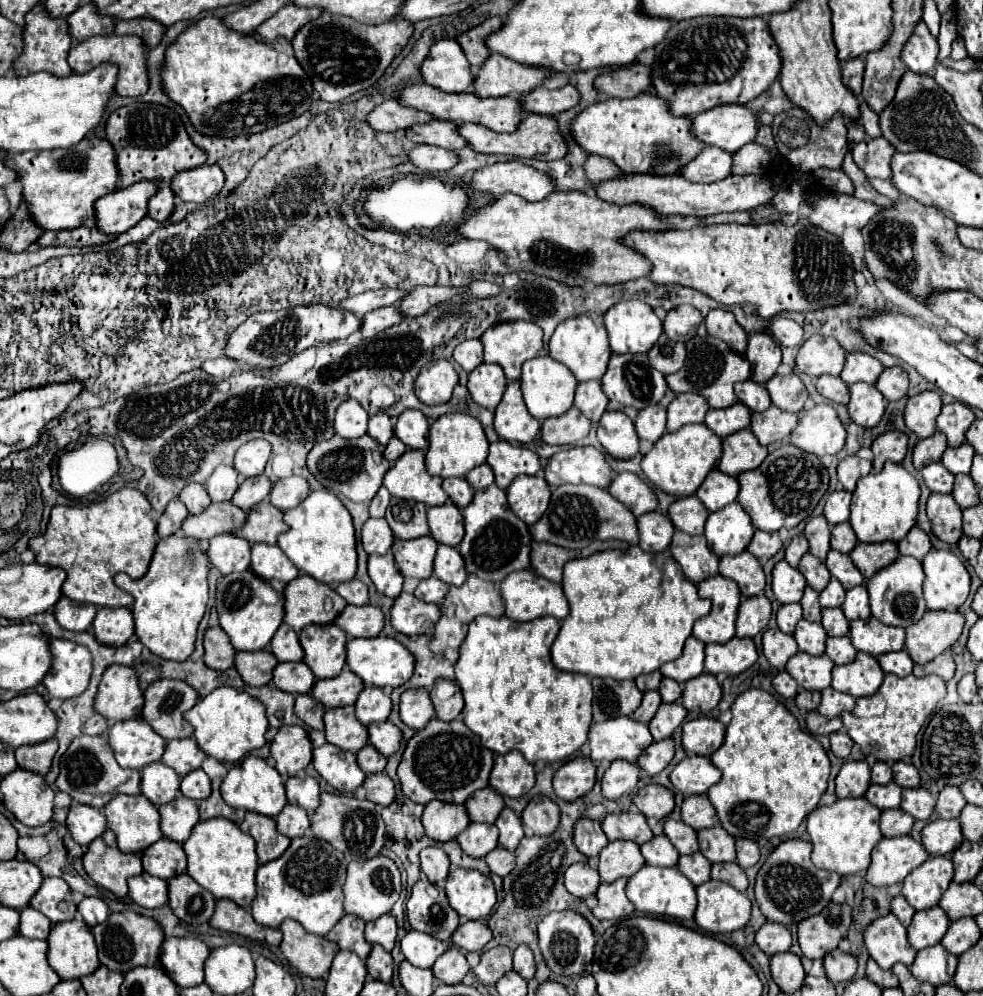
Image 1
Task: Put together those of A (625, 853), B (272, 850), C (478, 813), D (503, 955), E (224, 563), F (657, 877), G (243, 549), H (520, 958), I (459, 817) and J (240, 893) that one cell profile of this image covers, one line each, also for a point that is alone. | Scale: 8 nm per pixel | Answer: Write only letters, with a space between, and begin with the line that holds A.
A
B
C
D
E G
F
H
I
J

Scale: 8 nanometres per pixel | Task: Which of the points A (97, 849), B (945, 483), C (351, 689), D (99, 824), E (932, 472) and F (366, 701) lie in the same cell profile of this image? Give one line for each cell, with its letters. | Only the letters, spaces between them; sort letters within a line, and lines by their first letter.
A
B E
C
D
F

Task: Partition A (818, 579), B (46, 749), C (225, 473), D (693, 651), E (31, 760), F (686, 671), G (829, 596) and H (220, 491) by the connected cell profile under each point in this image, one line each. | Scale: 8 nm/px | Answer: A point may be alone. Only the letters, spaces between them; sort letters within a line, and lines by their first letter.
A
B E
C H
D F
G

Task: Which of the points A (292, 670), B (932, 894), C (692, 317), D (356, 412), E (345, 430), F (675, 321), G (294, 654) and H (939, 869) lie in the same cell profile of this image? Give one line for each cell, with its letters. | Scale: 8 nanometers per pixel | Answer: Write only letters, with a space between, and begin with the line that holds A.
A
B H
C F
D E
G

